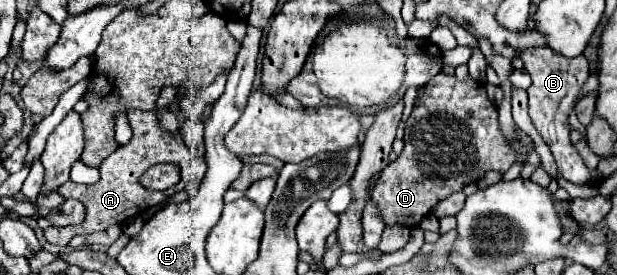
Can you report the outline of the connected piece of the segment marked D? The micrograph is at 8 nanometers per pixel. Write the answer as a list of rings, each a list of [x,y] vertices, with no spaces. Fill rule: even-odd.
[[[439,73],[435,75],[421,91],[419,99],[415,99],[415,109],[411,117],[405,121],[405,149],[397,157],[397,161],[389,163],[371,191],[371,201],[377,205],[377,211],[385,225],[403,225],[417,227],[425,215],[433,211],[433,207],[449,197],[455,191],[461,191],[465,185],[479,181],[487,171],[505,173],[517,159],[515,151],[505,143],[499,123],[497,123],[497,107],[487,97],[485,83],[467,77],[459,81],[455,75]]]

